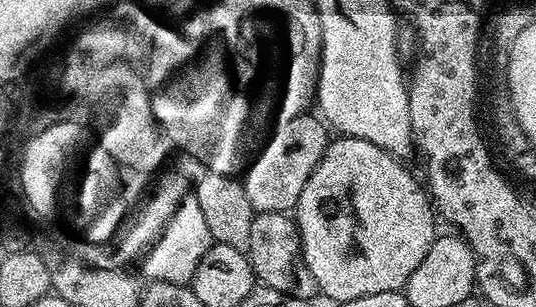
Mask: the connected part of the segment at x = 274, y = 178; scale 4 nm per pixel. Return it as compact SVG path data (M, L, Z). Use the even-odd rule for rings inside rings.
M302 114L291 118L291 122L276 125L263 147L248 165L243 183L254 213L289 214L296 209L299 194L303 194L303 186L307 186L307 178L311 178L315 166L319 166L331 139L330 129L320 115L309 115Z

